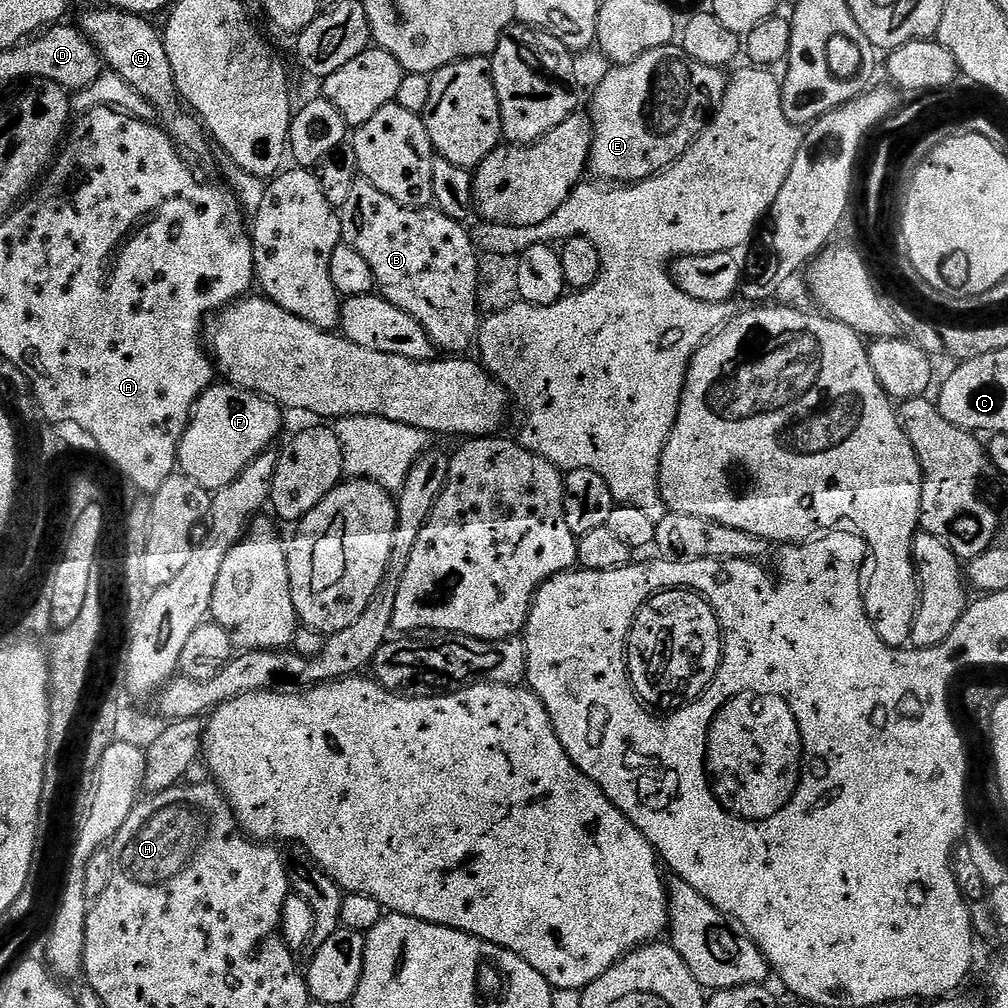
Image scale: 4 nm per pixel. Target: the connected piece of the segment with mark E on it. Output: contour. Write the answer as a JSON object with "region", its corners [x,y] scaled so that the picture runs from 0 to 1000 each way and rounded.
{"region":[[[670,43],[662,44],[656,48],[649,50],[641,50],[641,54],[637,54],[633,58],[629,58],[629,62],[624,63],[613,63],[604,66],[604,71],[595,79],[595,84],[591,87],[591,92],[587,95],[587,107],[585,106],[585,118],[587,120],[587,152],[583,158],[585,171],[587,171],[592,180],[610,181],[612,183],[631,183],[634,179],[640,179],[646,175],[652,175],[658,167],[664,167],[671,161],[677,152],[685,146],[690,139],[690,136],[698,130],[698,124],[703,118],[704,112],[707,110],[708,104],[718,95],[720,86],[720,75],[717,70],[708,65],[700,65],[696,62],[688,62],[688,58],[682,56],[678,47],[672,46]]]}

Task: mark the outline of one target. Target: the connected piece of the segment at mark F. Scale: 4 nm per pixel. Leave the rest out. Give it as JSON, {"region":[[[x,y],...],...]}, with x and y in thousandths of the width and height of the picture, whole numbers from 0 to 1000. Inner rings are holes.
{"region":[[[225,379],[211,380],[196,395],[196,399],[190,405],[190,412],[187,414],[187,425],[179,437],[179,450],[177,464],[182,471],[188,473],[196,482],[207,486],[213,486],[220,482],[228,482],[252,454],[256,454],[262,448],[271,443],[274,432],[278,429],[278,412],[280,406],[277,401],[258,393],[254,389],[245,389],[242,385],[236,385]]]}

